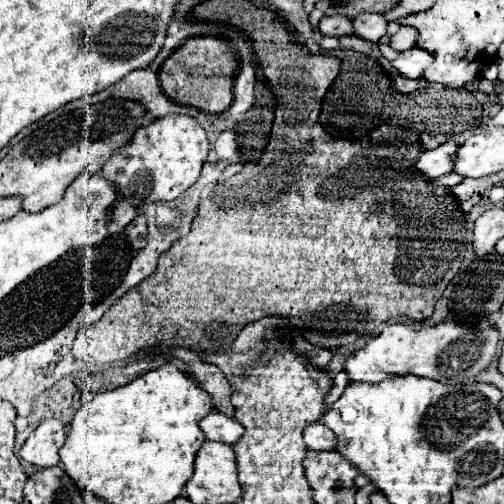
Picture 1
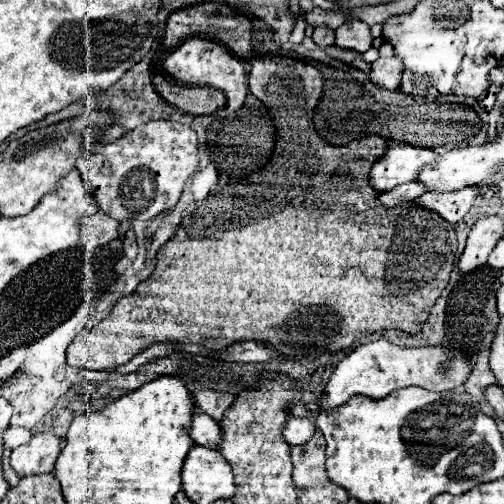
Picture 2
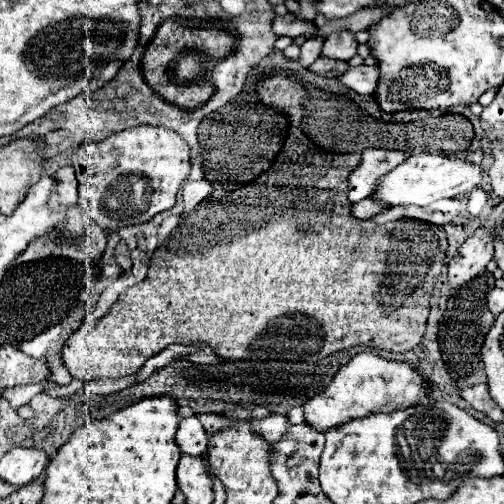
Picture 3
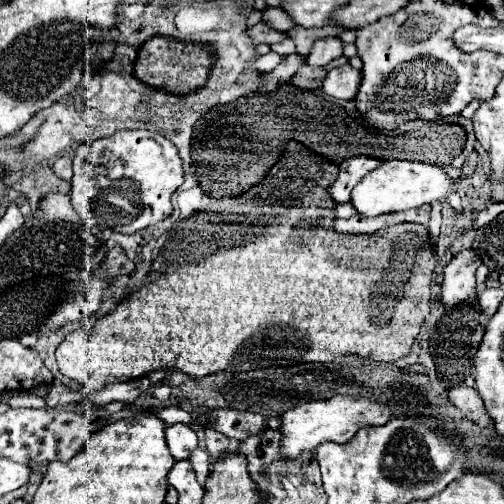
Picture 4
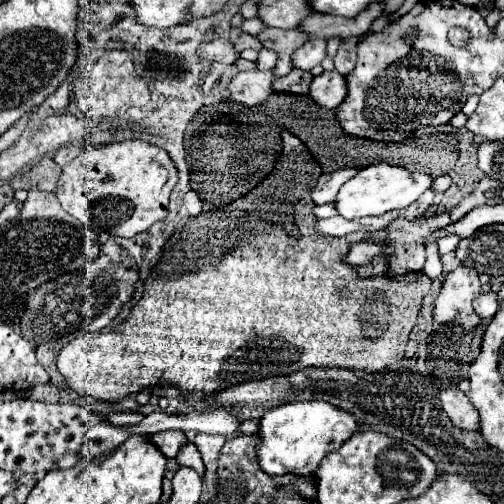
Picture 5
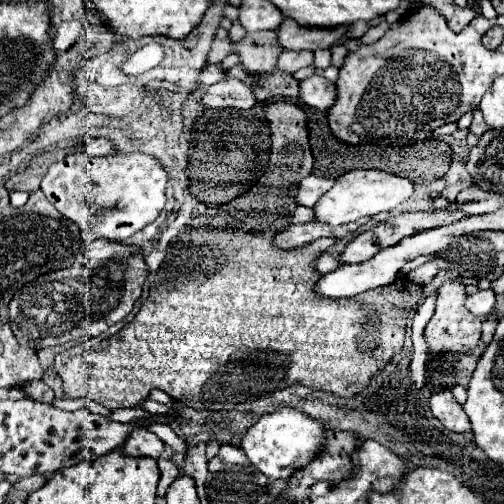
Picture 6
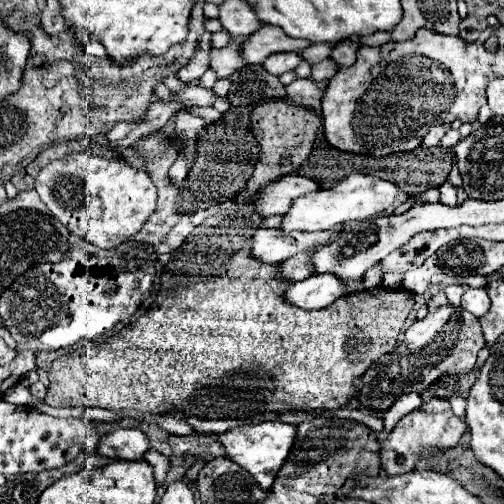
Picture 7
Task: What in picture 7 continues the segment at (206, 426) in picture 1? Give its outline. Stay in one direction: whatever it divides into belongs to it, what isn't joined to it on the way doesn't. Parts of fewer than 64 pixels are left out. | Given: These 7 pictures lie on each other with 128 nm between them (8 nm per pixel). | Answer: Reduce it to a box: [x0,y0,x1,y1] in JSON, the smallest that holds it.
[98,428,150,460]

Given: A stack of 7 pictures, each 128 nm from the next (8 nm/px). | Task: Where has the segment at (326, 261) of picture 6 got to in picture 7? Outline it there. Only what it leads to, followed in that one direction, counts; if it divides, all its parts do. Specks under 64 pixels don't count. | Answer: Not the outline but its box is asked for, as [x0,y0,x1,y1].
[280,252,312,280]

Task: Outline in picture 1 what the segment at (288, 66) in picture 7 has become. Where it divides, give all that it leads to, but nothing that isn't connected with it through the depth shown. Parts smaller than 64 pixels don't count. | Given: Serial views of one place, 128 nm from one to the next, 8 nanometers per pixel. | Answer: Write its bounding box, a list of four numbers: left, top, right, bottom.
[352,12,386,42]

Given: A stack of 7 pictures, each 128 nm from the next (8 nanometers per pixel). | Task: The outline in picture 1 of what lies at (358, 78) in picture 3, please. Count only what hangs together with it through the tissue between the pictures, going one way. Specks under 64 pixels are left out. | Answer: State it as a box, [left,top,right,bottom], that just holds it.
[392,48,434,78]

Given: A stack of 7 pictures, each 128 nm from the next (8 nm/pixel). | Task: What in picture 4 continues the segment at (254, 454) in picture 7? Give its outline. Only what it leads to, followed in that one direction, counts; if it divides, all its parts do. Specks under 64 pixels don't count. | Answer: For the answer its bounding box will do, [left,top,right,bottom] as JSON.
[280,396,390,460]

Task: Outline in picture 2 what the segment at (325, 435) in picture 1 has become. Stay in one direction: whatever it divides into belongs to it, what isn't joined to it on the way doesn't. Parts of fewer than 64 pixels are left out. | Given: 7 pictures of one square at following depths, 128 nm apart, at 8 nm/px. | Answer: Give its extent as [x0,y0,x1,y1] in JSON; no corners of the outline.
[282,418,316,446]

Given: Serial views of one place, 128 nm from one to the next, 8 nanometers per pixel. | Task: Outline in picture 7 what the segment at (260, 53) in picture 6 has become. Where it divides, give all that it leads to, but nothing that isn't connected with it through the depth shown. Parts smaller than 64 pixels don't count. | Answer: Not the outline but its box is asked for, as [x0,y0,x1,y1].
[210,38,244,80]

